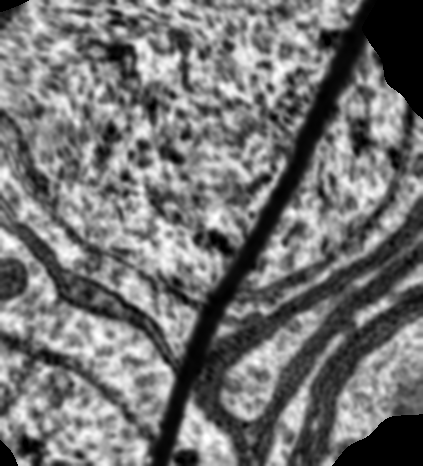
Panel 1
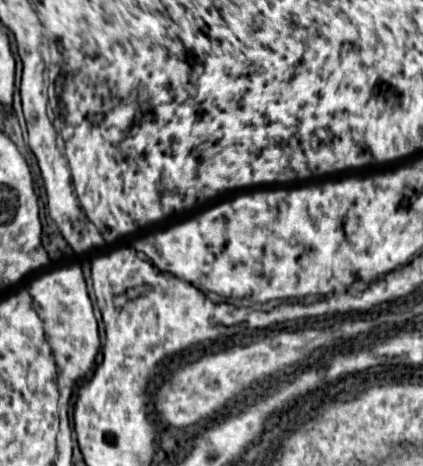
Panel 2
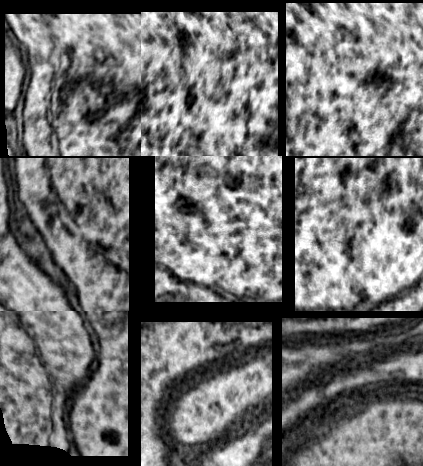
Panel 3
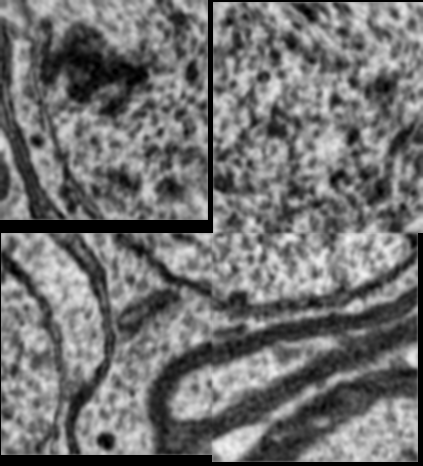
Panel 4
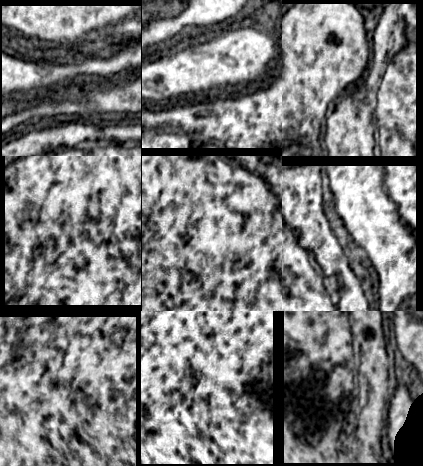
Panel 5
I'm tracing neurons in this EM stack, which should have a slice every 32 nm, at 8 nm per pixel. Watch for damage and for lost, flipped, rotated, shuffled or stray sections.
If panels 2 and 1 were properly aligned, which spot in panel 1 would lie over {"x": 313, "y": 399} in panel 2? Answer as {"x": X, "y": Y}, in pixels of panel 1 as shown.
{"x": 348, "y": 356}

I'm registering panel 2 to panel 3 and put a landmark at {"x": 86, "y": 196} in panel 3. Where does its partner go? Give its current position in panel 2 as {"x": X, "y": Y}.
{"x": 113, "y": 218}

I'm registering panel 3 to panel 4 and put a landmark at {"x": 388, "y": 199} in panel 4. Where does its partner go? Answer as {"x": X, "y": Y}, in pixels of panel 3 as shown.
{"x": 398, "y": 193}

